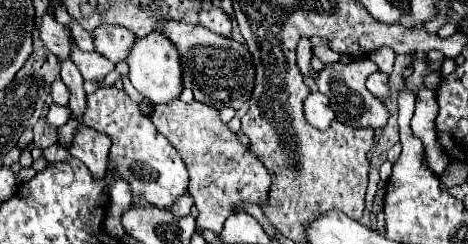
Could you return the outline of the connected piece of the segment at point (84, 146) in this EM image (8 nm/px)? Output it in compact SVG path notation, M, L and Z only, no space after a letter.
M79 126L79 132L75 132L75 138L71 142L69 154L73 158L79 158L93 178L103 178L107 170L107 160L109 160L109 148L111 148L111 138L107 134L99 134L97 130Z

